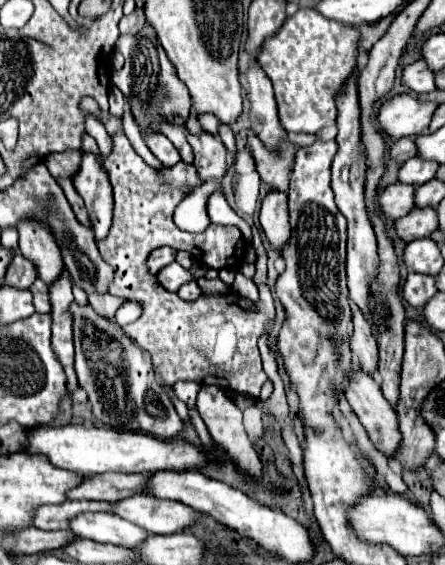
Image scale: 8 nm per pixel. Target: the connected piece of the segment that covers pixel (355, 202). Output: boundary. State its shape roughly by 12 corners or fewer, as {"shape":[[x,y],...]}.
{"shape":[[358,72],[338,102],[332,190],[348,220],[350,300],[370,318],[378,246],[364,204]]}

